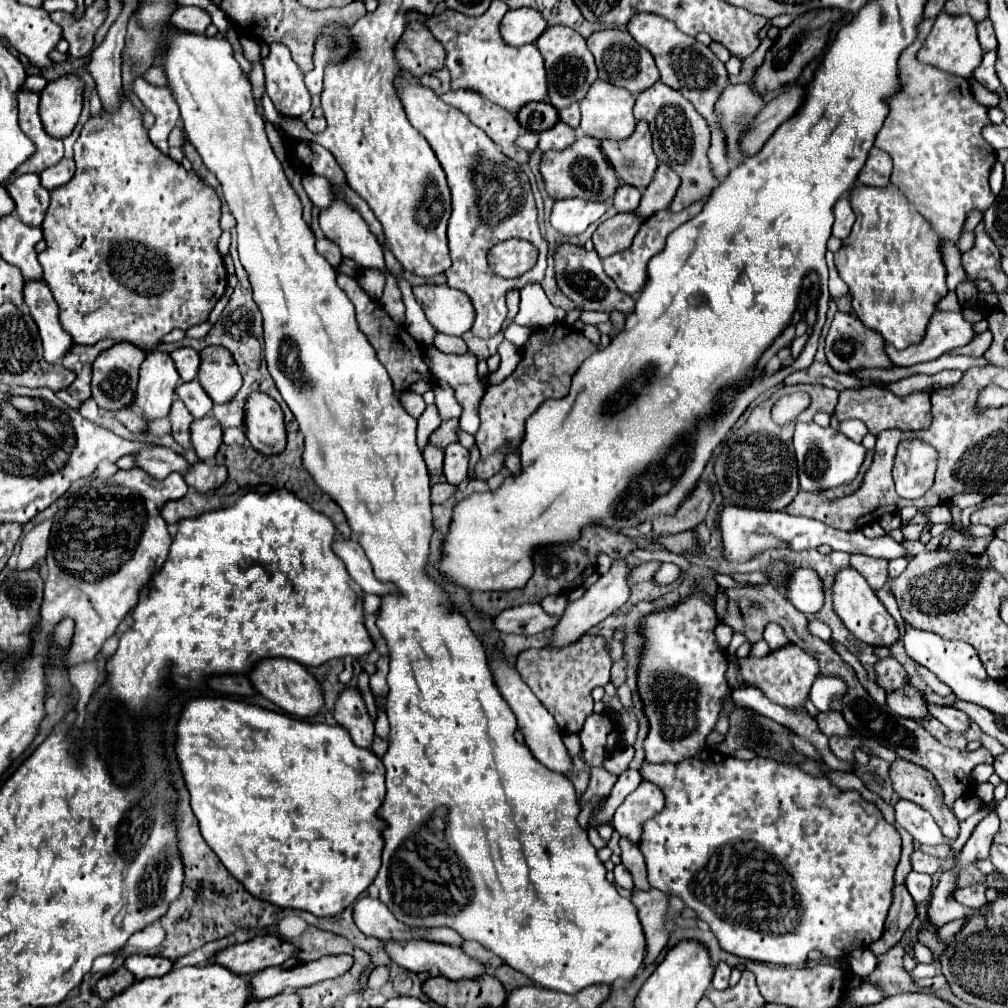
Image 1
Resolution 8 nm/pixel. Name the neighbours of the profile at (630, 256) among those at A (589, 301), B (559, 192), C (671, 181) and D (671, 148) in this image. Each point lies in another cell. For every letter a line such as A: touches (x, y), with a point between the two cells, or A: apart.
A: touches (614, 281)
B: apart
C: touches (654, 213)
D: touches (686, 207)

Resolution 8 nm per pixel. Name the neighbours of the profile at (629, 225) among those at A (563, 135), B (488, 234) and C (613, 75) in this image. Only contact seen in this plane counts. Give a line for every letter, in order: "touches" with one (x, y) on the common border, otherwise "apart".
A: apart
B: apart
C: apart

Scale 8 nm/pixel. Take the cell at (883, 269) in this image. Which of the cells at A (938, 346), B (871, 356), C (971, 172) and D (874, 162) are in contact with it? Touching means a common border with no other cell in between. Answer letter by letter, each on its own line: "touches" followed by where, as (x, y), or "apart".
A: touches (920, 341)
B: touches (871, 329)
C: touches (916, 210)
D: touches (876, 186)

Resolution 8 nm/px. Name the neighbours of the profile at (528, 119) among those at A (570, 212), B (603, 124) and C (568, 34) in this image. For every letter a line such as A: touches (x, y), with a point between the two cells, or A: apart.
A: apart
B: apart
C: touches (553, 106)

